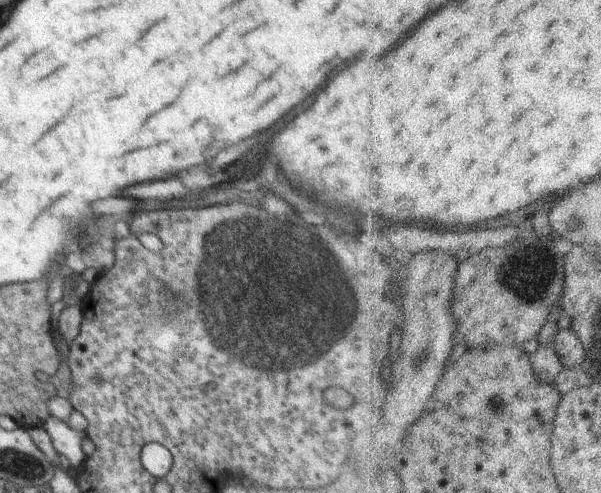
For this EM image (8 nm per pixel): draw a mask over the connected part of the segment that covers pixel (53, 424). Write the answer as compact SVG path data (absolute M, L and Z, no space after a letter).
M50 417L44 424L44 429L51 436L51 441L59 455L64 455L70 461L86 462L87 456L82 452L82 439L85 432L79 432L72 429L62 421Z

